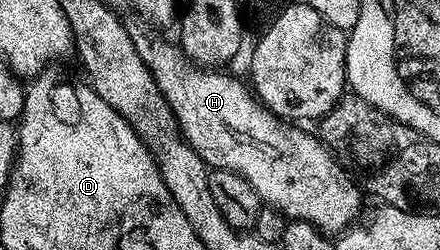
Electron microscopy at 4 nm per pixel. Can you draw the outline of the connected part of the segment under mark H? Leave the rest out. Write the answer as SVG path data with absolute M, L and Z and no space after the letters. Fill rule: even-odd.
M138 18L135 21L135 24L126 24L132 46L136 46L136 54L140 54L144 66L148 66L154 76L160 94L170 103L170 109L178 120L179 132L190 143L192 150L196 150L203 164L214 170L235 172L243 176L252 190L256 190L259 201L265 207L279 212L287 221L306 220L322 232L341 234L361 217L358 215L362 212L363 189L347 169L347 173L342 169L343 161L313 131L301 132L298 129L301 127L273 116L245 83L242 85L240 81L225 76L225 71L198 67L182 53L175 41L173 44L170 40L157 40L145 20Z

